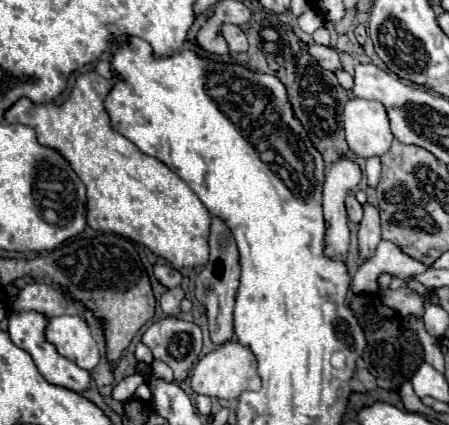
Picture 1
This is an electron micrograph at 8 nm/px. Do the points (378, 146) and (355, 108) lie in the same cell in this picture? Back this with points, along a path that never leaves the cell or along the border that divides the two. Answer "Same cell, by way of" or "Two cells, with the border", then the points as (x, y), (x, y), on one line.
Same cell, by way of (362, 128)

